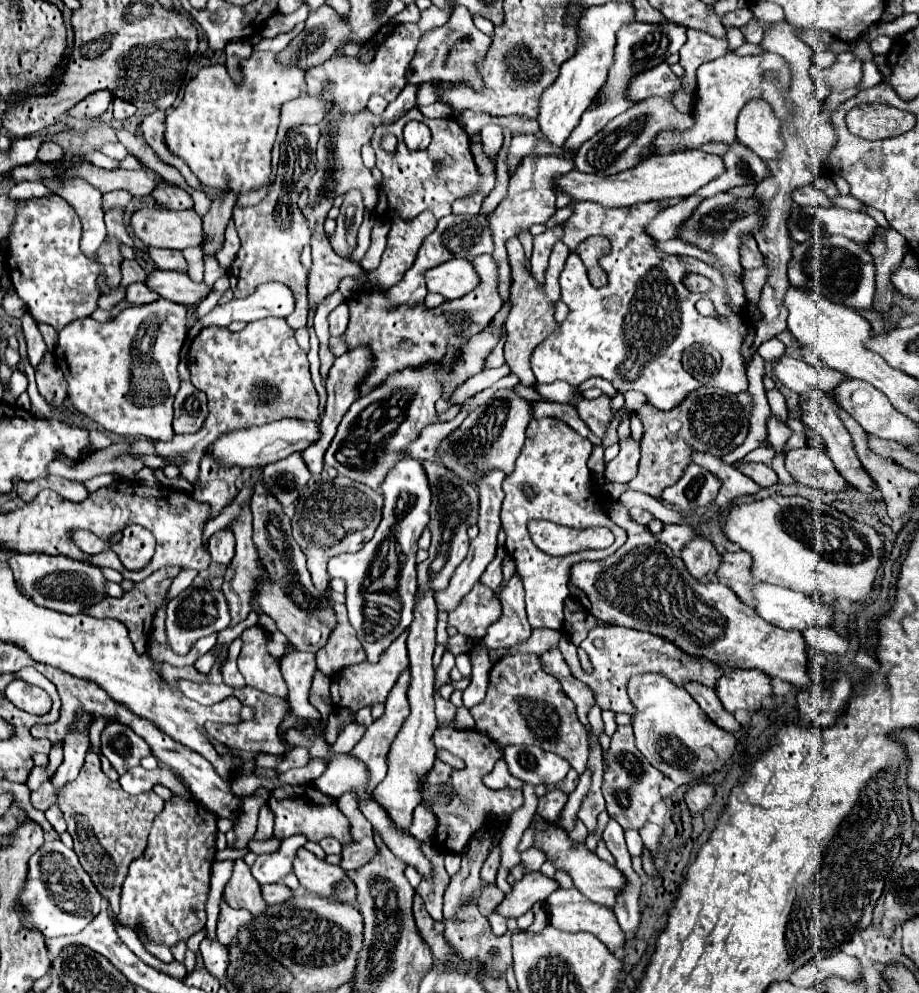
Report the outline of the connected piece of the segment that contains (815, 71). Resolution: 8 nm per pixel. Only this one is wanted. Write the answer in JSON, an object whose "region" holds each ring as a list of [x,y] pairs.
{"region":[[[851,51],[839,53],[835,63],[827,69],[811,65],[811,79],[829,87],[831,91],[851,89],[861,79],[861,61],[855,59],[855,55]]]}

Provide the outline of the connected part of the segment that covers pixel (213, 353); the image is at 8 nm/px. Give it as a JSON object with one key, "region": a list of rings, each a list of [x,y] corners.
{"region":[[[267,317],[253,321],[239,333],[231,333],[225,327],[203,329],[189,345],[187,365],[191,371],[191,383],[207,395],[209,415],[199,433],[175,435],[175,439],[167,443],[157,441],[155,449],[167,457],[187,455],[187,461],[179,469],[191,483],[197,479],[203,451],[219,435],[287,417],[317,421],[321,415],[319,395],[311,381],[307,353],[297,345],[293,329],[285,319]]]}

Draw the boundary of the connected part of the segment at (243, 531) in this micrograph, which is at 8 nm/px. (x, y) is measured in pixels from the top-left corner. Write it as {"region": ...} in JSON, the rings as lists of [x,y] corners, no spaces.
{"region":[[[249,503],[243,505],[241,513],[235,517],[231,523],[231,529],[235,533],[235,559],[227,565],[225,571],[225,581],[223,581],[223,593],[227,595],[229,609],[231,609],[231,625],[237,625],[243,621],[251,605],[249,601],[253,599],[253,585],[259,575],[263,575],[263,569],[257,559],[257,549],[251,541],[251,509]]]}

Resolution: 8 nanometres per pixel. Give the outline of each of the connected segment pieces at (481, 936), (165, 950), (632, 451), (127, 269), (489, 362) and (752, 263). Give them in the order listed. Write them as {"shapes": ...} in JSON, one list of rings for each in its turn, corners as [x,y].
{"shapes":[[[[467,901],[463,907],[459,907],[455,917],[445,919],[445,937],[451,943],[451,947],[465,959],[479,959],[483,963],[485,973],[495,975],[495,977],[505,975],[505,967],[513,961],[509,959],[509,937],[517,932],[520,932],[520,929],[516,928],[513,932],[506,931],[503,937],[495,937],[491,933],[489,921],[479,913],[475,901]]],[[[141,935],[139,939],[141,939],[143,947],[145,947],[153,957],[157,957],[159,961],[163,961],[163,963],[171,963],[171,961],[173,961],[173,955],[171,955],[169,947],[159,947],[159,943],[151,943],[151,939],[143,939],[143,935]]],[[[633,439],[621,441],[619,455],[607,463],[605,479],[609,483],[629,483],[637,475],[639,465],[639,443]]],[[[123,261],[121,265],[123,265],[123,267],[121,267],[121,269],[123,269],[123,271],[121,271],[121,273],[123,273],[123,279],[121,279],[121,285],[123,285],[123,287],[147,279],[147,277],[145,277],[147,271],[145,271],[137,261]]],[[[503,327],[503,331],[501,331],[501,335],[499,335],[499,343],[495,345],[495,349],[487,355],[487,359],[485,359],[485,363],[483,363],[483,369],[491,369],[491,367],[501,367],[503,365],[503,339],[505,339],[505,327]]],[[[743,239],[741,265],[743,265],[743,269],[755,269],[755,267],[761,267],[763,265],[763,255],[757,249],[755,239]]]]}

